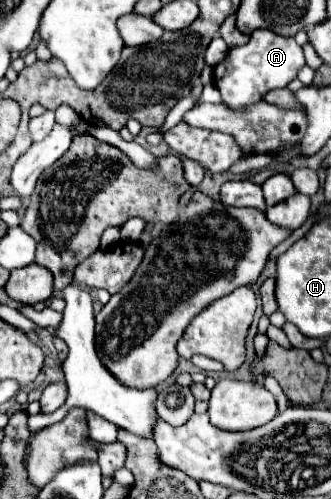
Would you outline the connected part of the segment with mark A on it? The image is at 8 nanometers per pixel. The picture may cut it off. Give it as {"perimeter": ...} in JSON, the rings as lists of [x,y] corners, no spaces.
{"perimeter":[[[257,29],[251,33],[249,43],[229,49],[225,61],[213,67],[213,79],[223,103],[233,109],[239,109],[241,105],[261,101],[261,97],[271,89],[287,87],[287,83],[297,77],[297,71],[303,65],[303,49],[295,43],[293,37],[281,37],[273,31]]]}

